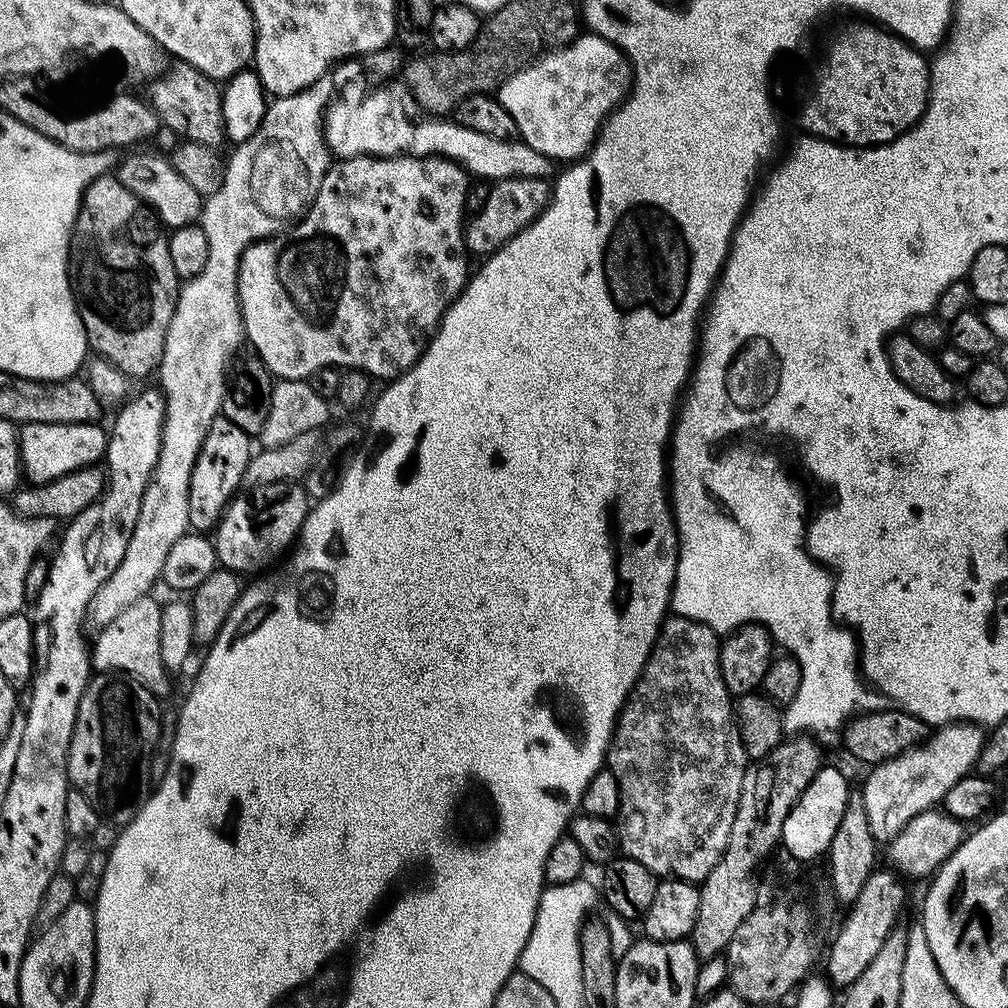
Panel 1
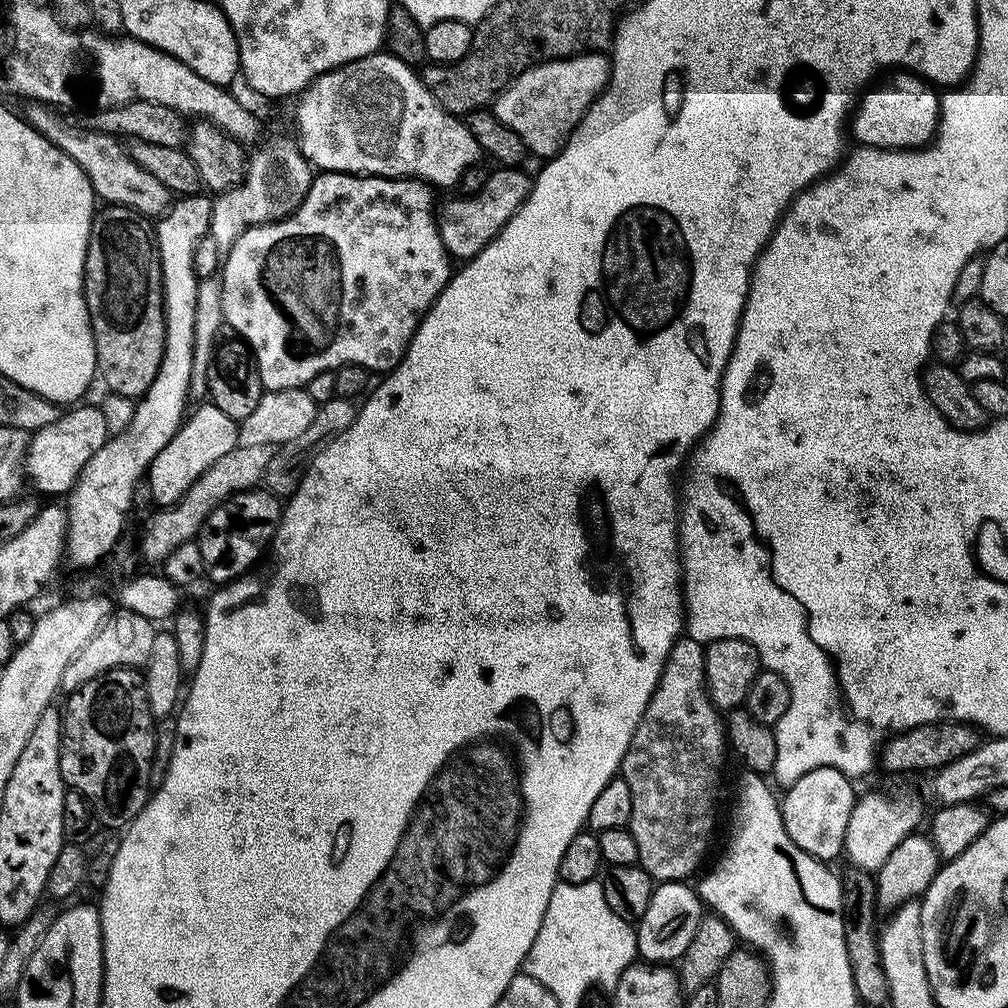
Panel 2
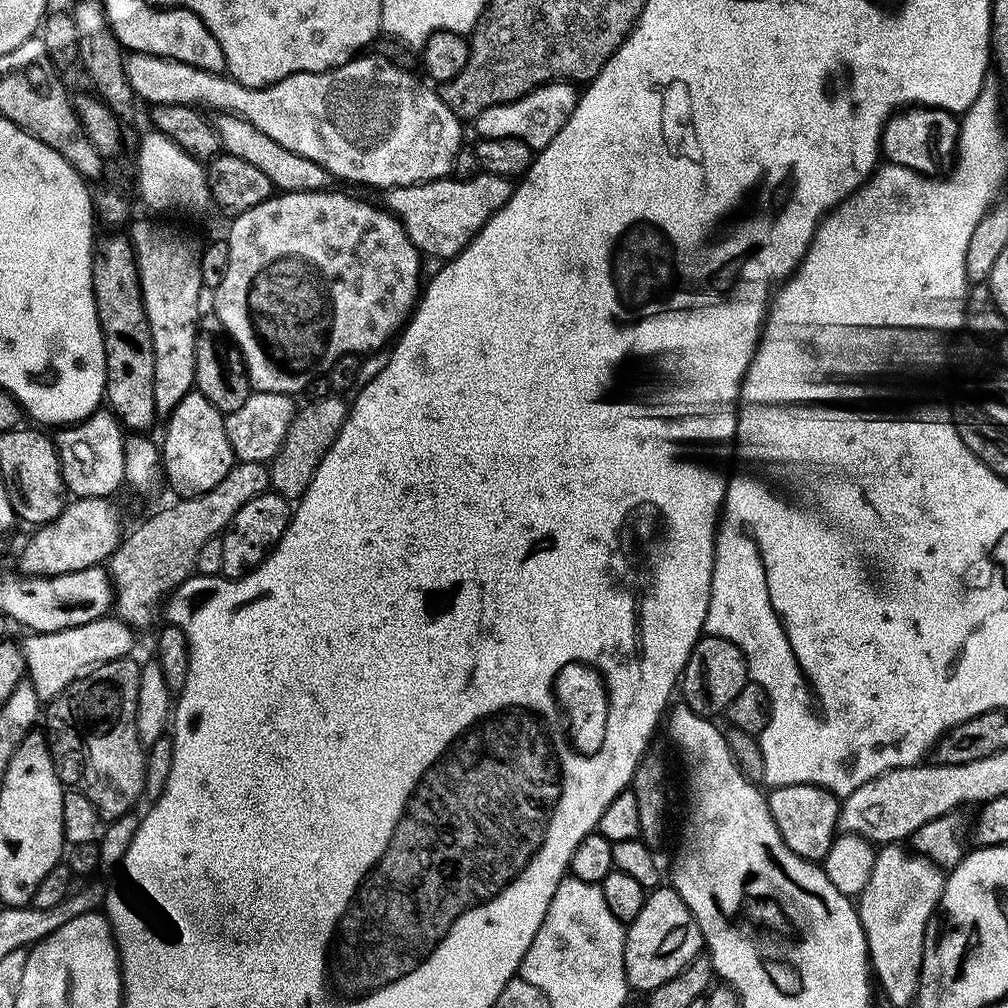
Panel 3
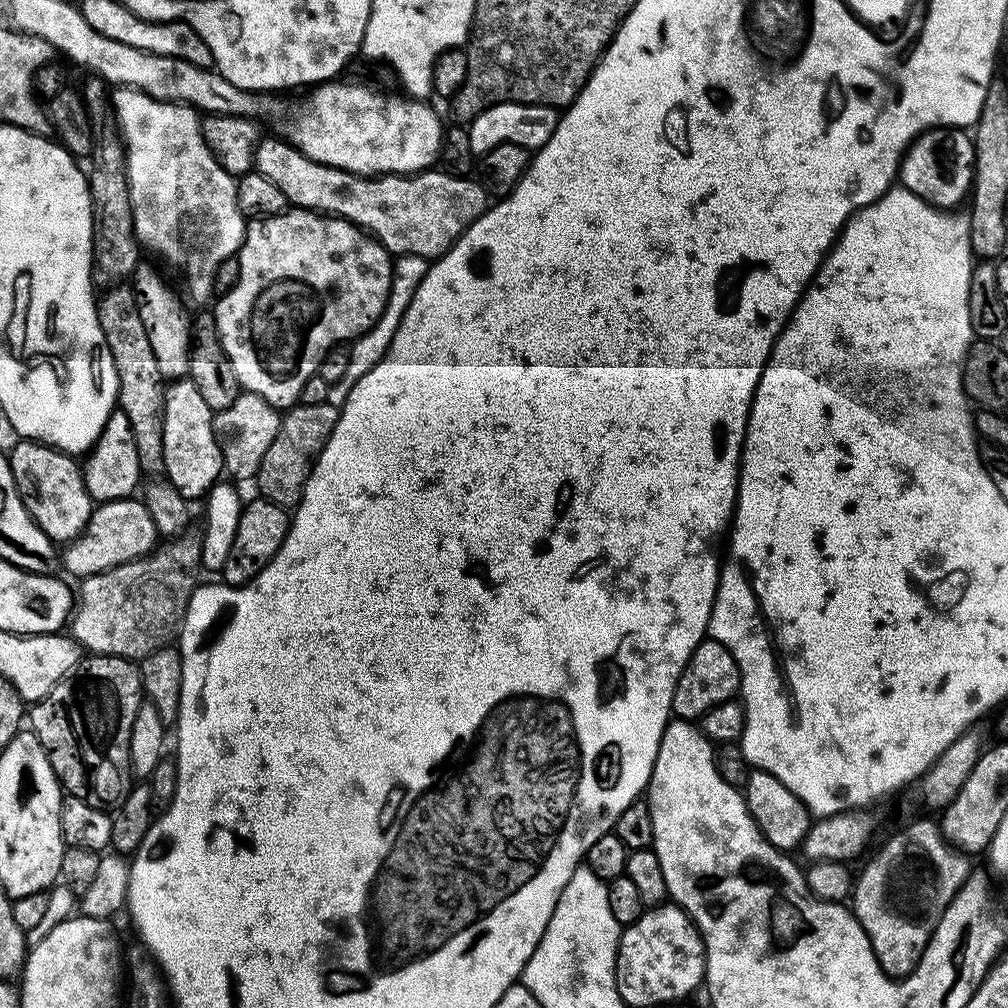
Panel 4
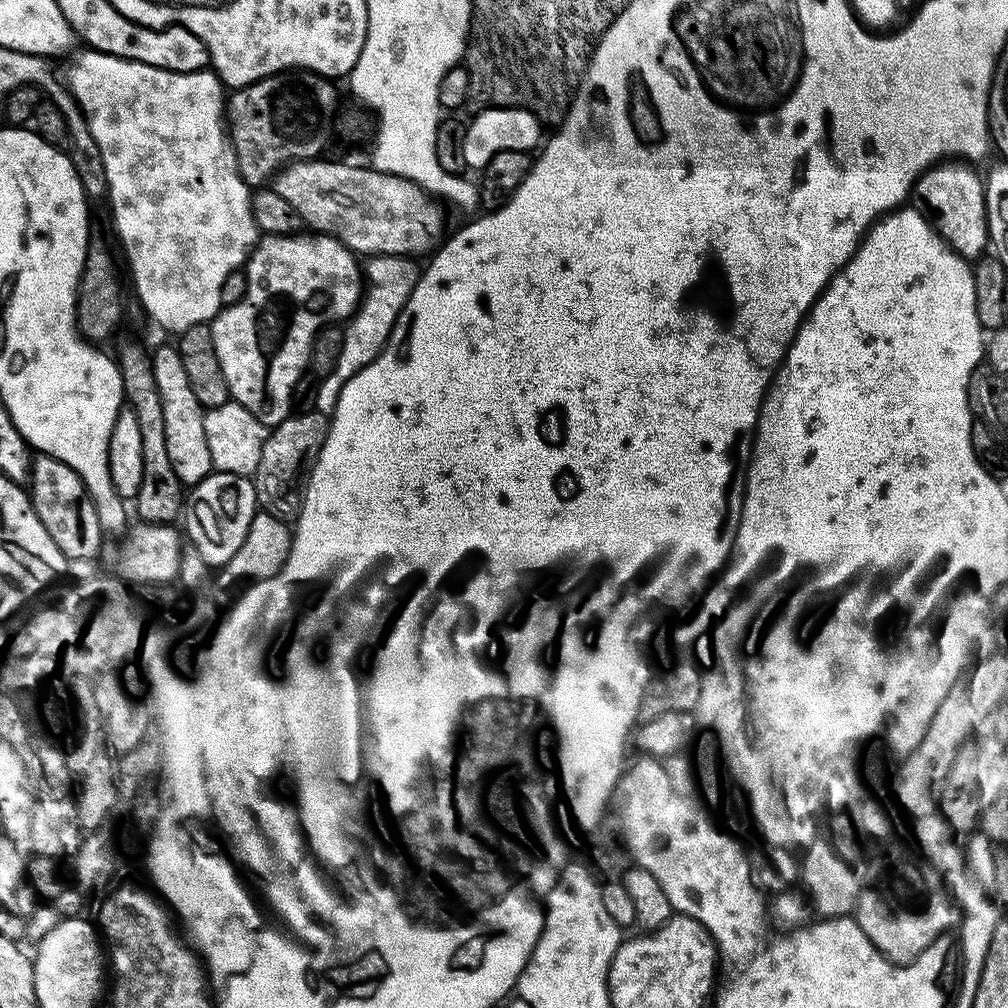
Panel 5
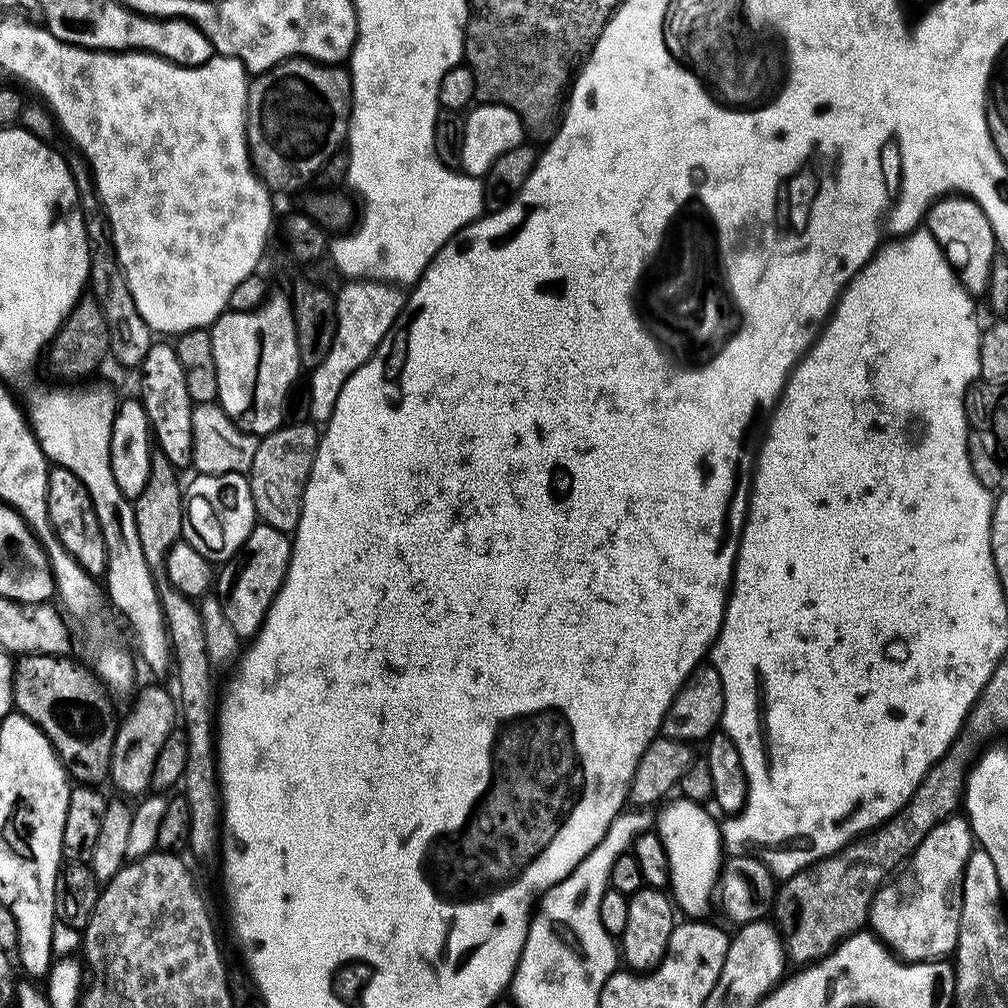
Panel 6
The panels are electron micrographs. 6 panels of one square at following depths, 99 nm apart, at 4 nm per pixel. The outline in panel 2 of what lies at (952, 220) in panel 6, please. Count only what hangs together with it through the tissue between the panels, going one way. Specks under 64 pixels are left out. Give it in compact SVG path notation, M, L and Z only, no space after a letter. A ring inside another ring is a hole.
M915 74L893 76L896 77L889 84L881 88L873 87L859 97L850 116L851 139L853 136L855 143L860 146L893 150L922 148L931 144L936 127L940 124L940 96L937 89Z

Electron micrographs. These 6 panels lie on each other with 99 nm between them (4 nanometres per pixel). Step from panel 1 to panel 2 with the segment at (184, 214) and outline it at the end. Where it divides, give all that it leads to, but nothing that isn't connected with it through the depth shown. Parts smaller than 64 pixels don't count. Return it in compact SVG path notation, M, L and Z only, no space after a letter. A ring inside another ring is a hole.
M39 102L29 103L28 106L29 108L22 112L23 119L27 120L36 132L41 132L55 148L62 149L71 163L83 170L84 179L92 183L93 193L101 201L129 209L144 218L159 217L167 209L170 203L168 188L162 186L162 182L158 182L158 178L154 178L150 170L144 170L138 162L134 162L127 151L120 152L121 141L117 137L95 130L83 132L82 129L59 120L52 113L55 111L51 107Z

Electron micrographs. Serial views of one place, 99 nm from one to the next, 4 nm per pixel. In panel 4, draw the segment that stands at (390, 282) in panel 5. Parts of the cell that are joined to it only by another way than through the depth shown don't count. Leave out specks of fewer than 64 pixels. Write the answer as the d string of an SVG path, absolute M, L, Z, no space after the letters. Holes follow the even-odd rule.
M400 254L395 257L392 266L390 294L386 298L386 306L382 310L378 322L374 322L374 326L370 326L370 330L366 330L351 341L348 348L350 362L346 362L346 371L342 374L342 378L338 378L338 382L328 389L328 403L333 404L335 408L343 408L346 398L350 394L352 387L358 382L358 378L370 374L370 370L374 370L374 366L378 366L378 362L382 362L382 358L390 350L390 346L394 342L394 334L398 334L398 326L402 326L402 318L406 314L406 310L422 282L422 278L426 278L429 263L425 256L405 256Z

